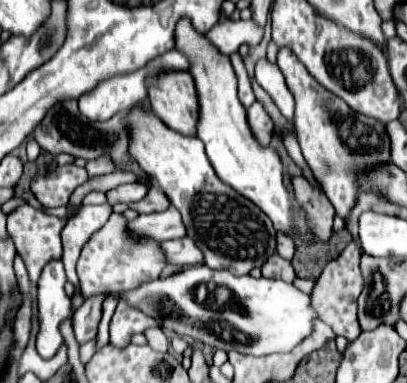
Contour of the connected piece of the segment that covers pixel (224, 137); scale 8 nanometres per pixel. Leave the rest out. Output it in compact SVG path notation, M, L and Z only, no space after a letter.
M180 18L174 30L174 48L180 50L190 62L190 74L196 84L198 96L198 138L206 146L206 156L214 166L218 178L232 186L238 194L250 198L274 224L276 230L290 236L294 224L290 222L290 194L284 188L282 180L282 162L280 156L268 146L262 148L254 140L248 122L246 108L240 104L236 88L236 72L232 68L230 56L216 50L210 40L196 32L188 18Z

